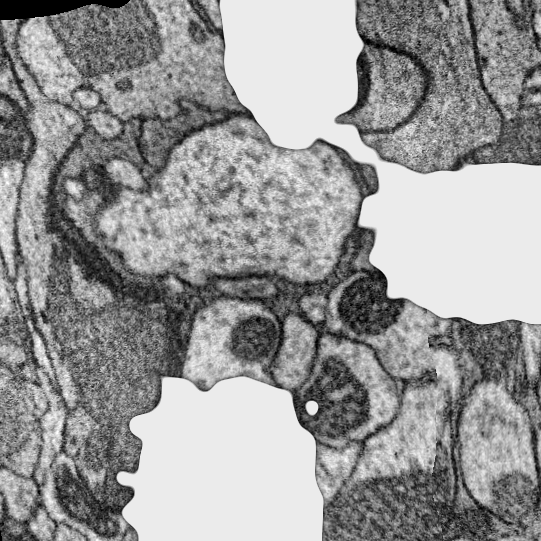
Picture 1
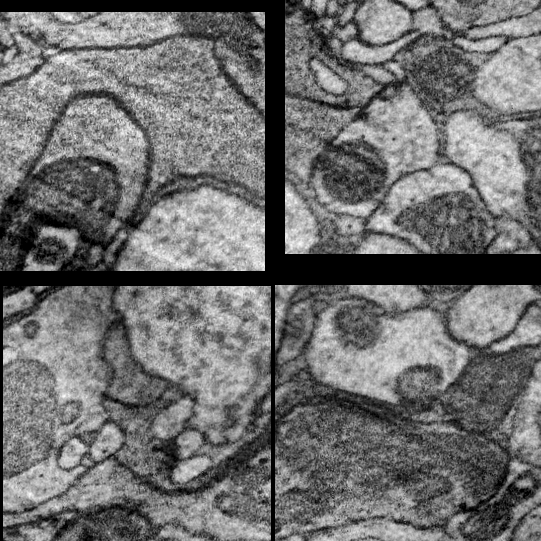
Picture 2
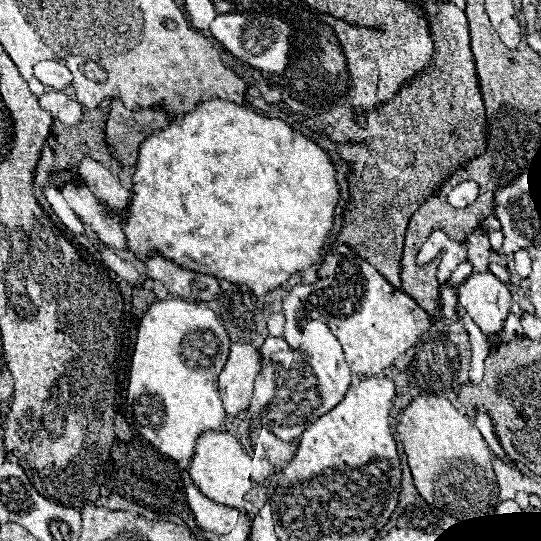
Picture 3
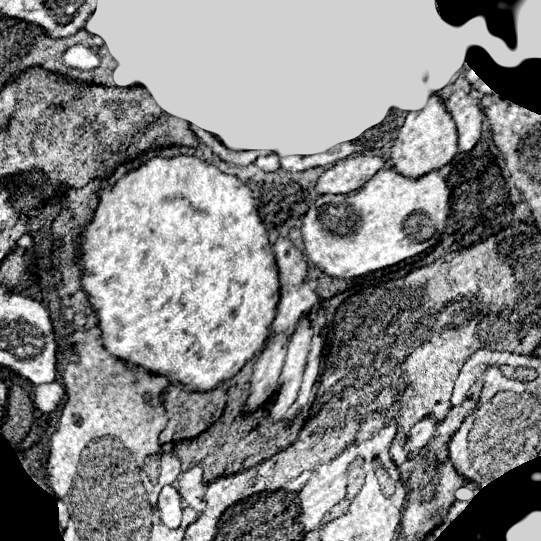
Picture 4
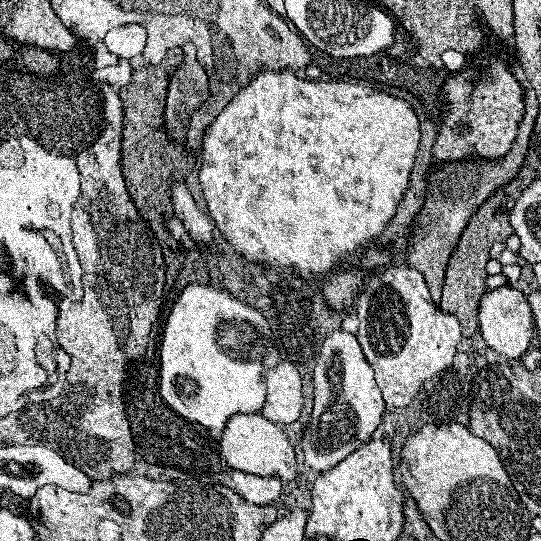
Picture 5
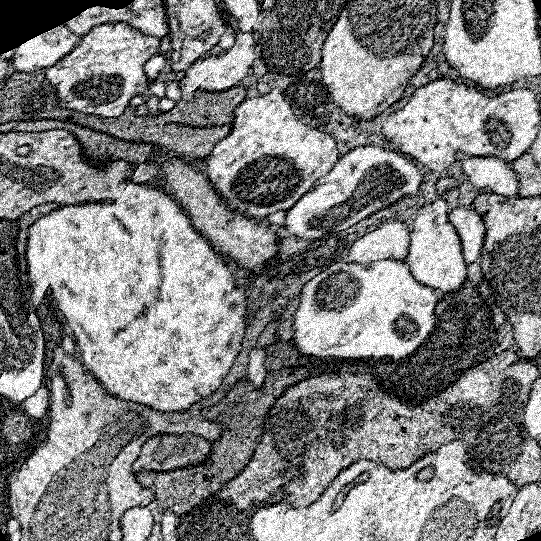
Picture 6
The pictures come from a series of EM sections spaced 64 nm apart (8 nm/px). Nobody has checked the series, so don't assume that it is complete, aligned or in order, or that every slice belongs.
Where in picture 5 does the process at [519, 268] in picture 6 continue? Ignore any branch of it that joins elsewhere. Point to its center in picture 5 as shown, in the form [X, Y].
[210, 537]

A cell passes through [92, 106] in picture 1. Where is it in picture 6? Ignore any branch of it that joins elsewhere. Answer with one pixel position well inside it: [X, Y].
[136, 523]

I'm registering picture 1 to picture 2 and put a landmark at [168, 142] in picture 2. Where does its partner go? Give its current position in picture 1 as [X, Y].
[400, 149]

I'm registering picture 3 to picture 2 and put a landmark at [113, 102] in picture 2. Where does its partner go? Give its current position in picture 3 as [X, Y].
[413, 61]

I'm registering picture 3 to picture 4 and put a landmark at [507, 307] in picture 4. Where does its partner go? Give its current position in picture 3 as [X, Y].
[38, 444]

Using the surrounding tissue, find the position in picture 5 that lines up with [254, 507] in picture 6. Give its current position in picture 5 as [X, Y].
[93, 166]

